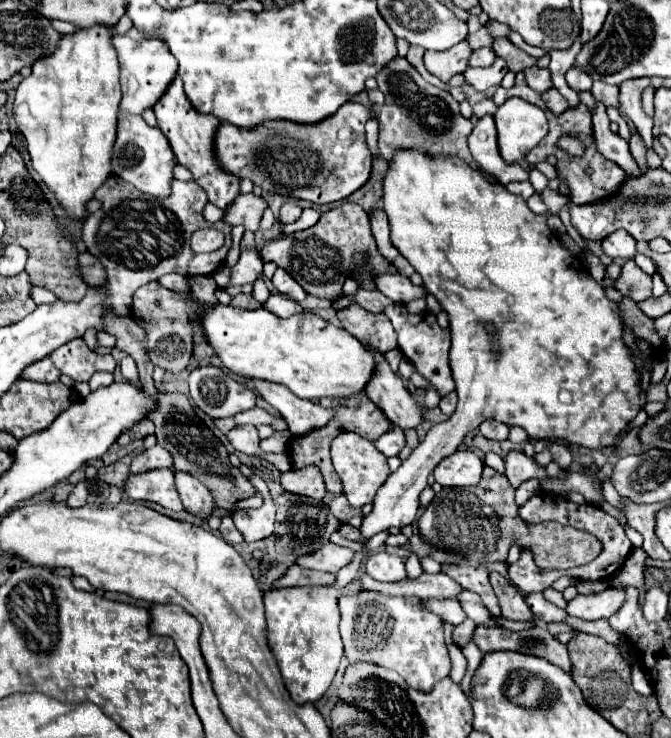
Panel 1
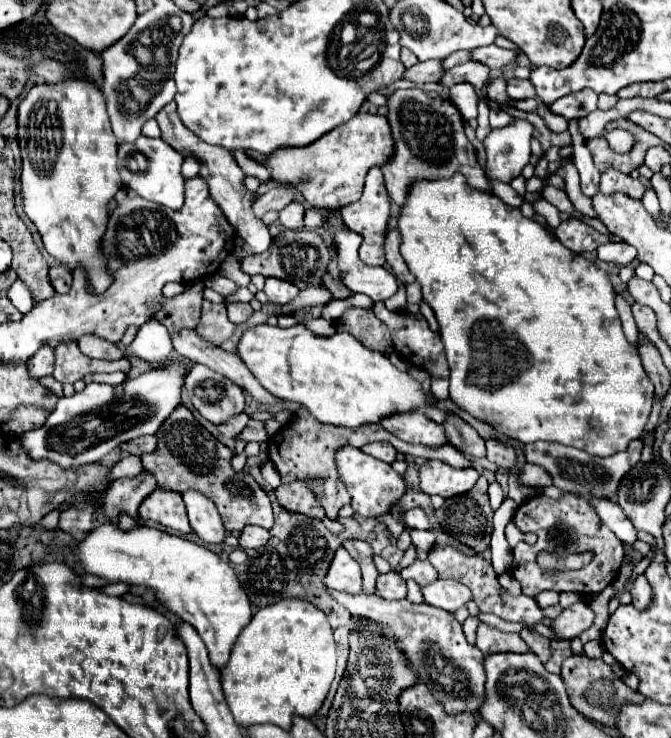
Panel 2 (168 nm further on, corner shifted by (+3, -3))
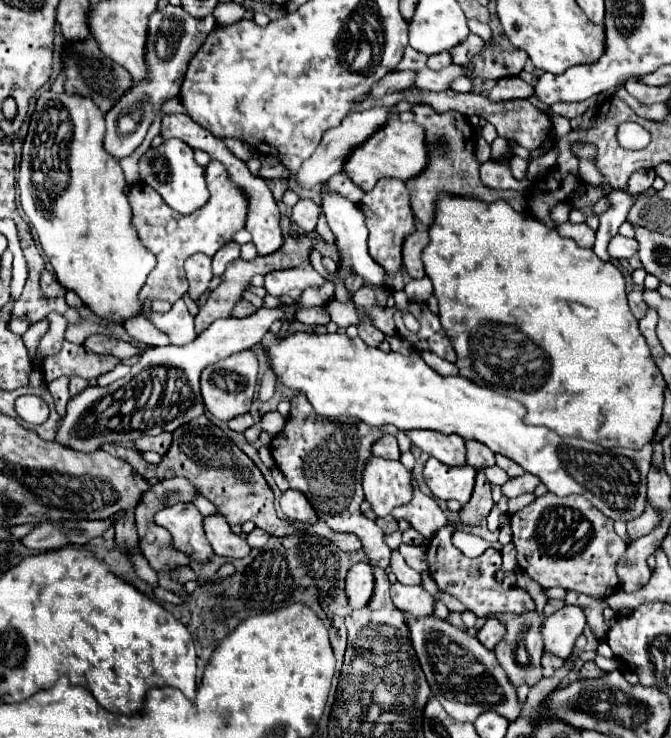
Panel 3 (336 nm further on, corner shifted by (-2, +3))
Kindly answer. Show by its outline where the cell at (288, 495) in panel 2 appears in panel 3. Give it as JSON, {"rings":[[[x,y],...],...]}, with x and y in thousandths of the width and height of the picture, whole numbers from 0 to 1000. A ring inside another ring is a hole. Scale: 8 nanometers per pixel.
{"rings":[[[440,663],[422,665],[416,682],[419,682],[419,692],[431,703],[443,703],[452,709],[469,709],[472,706],[469,690],[461,684],[461,676],[449,665],[440,665]]]}

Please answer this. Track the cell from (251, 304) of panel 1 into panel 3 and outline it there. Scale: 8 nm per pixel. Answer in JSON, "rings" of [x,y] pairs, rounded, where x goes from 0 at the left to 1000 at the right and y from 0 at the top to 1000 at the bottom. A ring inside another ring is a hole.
{"rings":[[[359,405],[359,408],[353,408],[350,416],[347,416],[347,430],[368,430],[368,427],[374,427],[374,424],[380,424],[380,421],[383,421],[383,416],[380,416],[377,411]]]}

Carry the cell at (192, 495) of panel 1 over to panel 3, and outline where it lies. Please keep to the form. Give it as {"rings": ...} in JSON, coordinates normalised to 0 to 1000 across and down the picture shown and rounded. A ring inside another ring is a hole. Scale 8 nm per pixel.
{"rings":[[[329,695],[303,701],[303,714],[306,714],[306,725],[323,752],[347,755],[347,757],[359,757],[359,755],[371,752],[374,741],[368,738],[368,733],[362,728],[356,728],[344,720],[338,703]]]}

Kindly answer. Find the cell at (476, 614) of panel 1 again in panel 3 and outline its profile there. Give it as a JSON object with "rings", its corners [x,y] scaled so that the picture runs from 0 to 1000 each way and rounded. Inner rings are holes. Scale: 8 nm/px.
{"rings":[[[595,747],[583,749],[583,774],[589,776],[589,785],[604,790],[604,793],[627,793],[627,779],[621,774],[615,774],[604,757],[598,757]]]}

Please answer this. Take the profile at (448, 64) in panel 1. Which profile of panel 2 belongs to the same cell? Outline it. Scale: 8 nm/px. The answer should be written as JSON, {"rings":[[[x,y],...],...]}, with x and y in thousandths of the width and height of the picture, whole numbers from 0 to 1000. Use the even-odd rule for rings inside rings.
{"rings":[[[632,83],[632,85],[623,85],[611,93],[602,96],[602,104],[599,107],[608,107],[608,110],[617,110],[617,112],[650,112],[656,104],[659,104],[662,93],[656,91],[656,83]]]}

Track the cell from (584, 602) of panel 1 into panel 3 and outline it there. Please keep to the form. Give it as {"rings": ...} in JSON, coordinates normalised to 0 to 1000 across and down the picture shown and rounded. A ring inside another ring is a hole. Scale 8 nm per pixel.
{"rings":[[[842,820],[830,831],[818,833],[806,847],[812,882],[845,893],[857,874],[857,866],[872,852],[872,831],[860,820]]]}

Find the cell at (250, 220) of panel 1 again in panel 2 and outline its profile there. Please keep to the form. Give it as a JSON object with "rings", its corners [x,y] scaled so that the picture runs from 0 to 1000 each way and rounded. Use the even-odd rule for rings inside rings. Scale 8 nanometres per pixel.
{"rings":[[[411,253],[411,256],[402,256],[396,264],[387,264],[382,272],[379,272],[379,289],[382,294],[390,294],[393,289],[399,286],[417,286],[423,283],[432,272],[438,272],[441,267],[441,259],[435,253]]]}

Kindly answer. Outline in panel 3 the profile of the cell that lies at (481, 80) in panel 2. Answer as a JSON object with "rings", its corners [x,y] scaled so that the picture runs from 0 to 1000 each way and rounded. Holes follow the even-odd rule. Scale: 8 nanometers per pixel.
{"rings":[[[669,88],[657,96],[645,96],[639,91],[621,96],[621,107],[618,107],[618,115],[624,121],[636,121],[636,123],[663,123],[675,107],[681,104],[693,104],[702,99],[702,91],[693,91],[693,88]]]}

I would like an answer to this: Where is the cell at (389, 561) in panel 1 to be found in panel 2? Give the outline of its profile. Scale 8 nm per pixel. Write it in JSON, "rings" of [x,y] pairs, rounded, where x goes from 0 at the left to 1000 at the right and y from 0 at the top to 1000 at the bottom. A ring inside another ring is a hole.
{"rings":[[[581,774],[581,776],[563,782],[560,804],[572,812],[602,812],[605,804],[608,804],[605,801],[605,787],[593,776]]]}

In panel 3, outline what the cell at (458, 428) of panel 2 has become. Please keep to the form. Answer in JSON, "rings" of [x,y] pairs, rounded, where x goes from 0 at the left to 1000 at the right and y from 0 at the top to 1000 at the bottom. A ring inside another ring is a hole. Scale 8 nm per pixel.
{"rings":[[[693,598],[693,608],[696,608],[696,627],[702,633],[720,633],[720,630],[738,630],[738,619],[735,611],[729,611],[729,606],[723,606],[714,598]]]}

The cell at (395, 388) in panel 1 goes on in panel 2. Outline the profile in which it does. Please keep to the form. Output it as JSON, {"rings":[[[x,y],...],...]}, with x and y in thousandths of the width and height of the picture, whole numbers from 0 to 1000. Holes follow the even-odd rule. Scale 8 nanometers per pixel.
{"rings":[[[629,560],[584,562],[569,570],[569,579],[584,589],[590,589],[593,595],[617,603],[635,603],[647,608],[668,600],[662,589],[662,579],[635,568]]]}

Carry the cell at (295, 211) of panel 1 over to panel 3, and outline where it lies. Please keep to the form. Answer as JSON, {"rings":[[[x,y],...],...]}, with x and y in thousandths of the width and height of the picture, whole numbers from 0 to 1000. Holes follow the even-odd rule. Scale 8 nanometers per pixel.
{"rings":[[[446,270],[434,283],[434,299],[449,316],[463,316],[472,305],[478,280],[463,270]]]}

